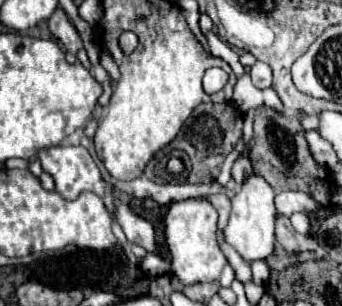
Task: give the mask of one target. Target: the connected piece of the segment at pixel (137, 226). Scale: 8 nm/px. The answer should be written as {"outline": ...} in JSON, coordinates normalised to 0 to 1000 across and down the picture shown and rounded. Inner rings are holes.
{"outline":[[[354,663],[342,683],[342,729],[365,755],[377,794],[401,794],[424,807],[436,827],[453,820],[453,748],[436,722],[395,703],[371,663]]]}

